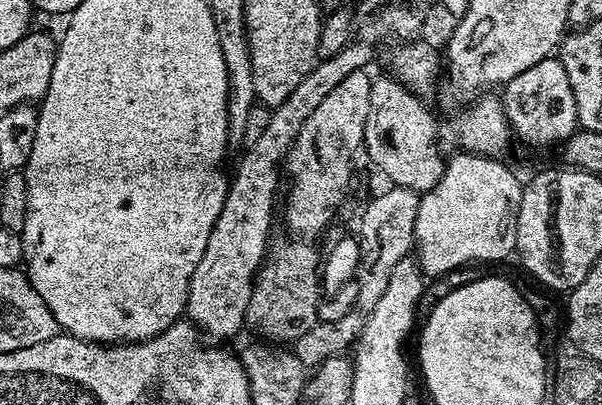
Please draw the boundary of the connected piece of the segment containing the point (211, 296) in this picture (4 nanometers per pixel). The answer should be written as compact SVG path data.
M356 37L341 48L335 56L318 61L315 67L285 96L280 106L274 107L269 116L269 125L265 133L242 151L243 159L239 162L235 174L230 175L225 204L213 232L209 232L209 244L205 244L205 253L201 256L189 284L186 317L208 339L231 338L239 329L244 329L246 308L249 306L250 294L253 292L256 274L262 266L268 252L269 239L267 229L271 226L271 212L275 206L275 188L281 176L281 165L284 163L297 132L305 126L305 120L313 116L313 108L345 80L355 70L370 67L371 42L367 38Z

